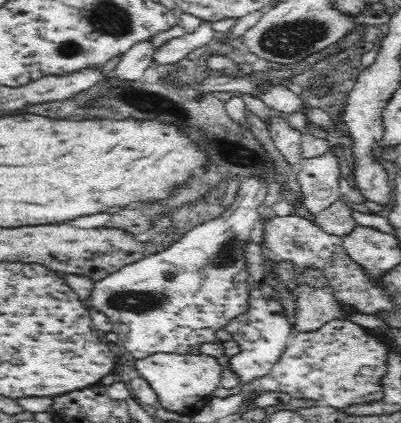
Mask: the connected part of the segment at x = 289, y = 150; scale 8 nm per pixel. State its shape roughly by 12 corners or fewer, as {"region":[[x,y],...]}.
{"region":[[278,111],[267,127],[286,164],[302,157],[302,132]]}

